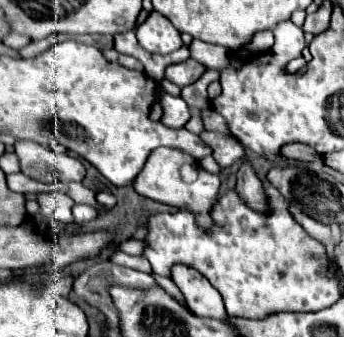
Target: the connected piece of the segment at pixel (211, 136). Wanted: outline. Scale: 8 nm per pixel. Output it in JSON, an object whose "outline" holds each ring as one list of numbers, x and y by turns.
{"outline":[[203,130,201,138,203,138,205,144,209,144,213,148,213,156,223,168,231,166,235,160,245,156,243,146,231,136,225,136,225,134,219,134,219,132,211,132,211,130]]}

